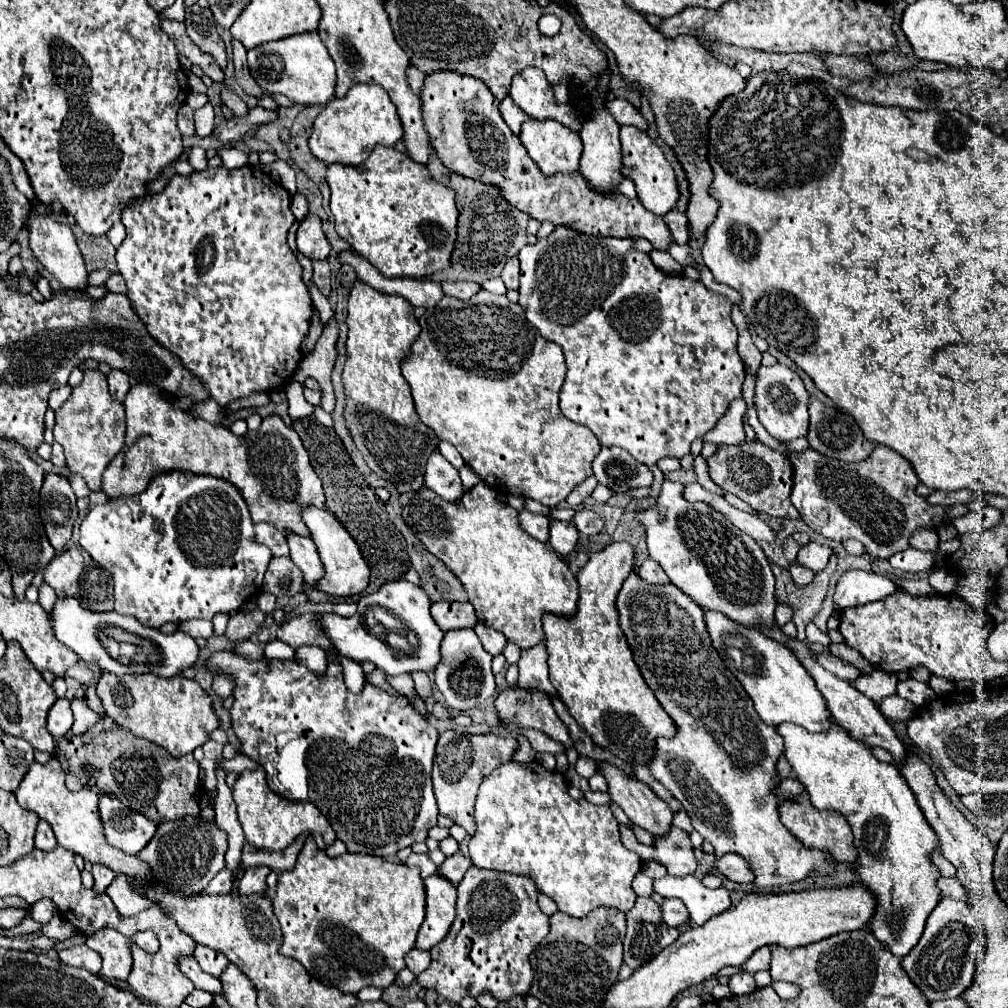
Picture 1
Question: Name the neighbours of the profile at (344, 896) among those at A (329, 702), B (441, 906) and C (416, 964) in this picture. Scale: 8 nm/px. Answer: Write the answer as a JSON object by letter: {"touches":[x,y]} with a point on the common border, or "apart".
{"A":{"touches":[369,854]},"B":{"touches":[424,912]},"C":{"touches":[404,957]}}

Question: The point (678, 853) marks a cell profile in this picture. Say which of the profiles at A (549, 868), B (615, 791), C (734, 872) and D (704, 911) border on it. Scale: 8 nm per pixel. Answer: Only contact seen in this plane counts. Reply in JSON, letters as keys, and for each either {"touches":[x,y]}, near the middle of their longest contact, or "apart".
{"A":{"touches":[628,848]},"B":{"touches":[665,835]},"C":"apart","D":{"touches":[679,877]}}

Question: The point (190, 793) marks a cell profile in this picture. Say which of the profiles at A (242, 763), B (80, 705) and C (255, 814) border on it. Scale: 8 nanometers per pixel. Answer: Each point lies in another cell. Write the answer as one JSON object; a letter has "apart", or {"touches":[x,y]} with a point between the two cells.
{"A":"apart","B":{"touches":[86,730]},"C":"apart"}

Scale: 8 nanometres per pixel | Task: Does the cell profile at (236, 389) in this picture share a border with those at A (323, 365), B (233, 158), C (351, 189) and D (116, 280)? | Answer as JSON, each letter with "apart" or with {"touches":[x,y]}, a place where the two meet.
{"A":{"touches":[297,365]},"B":{"touches":[234,168]},"C":"apart","D":{"touches":[123,280]}}

